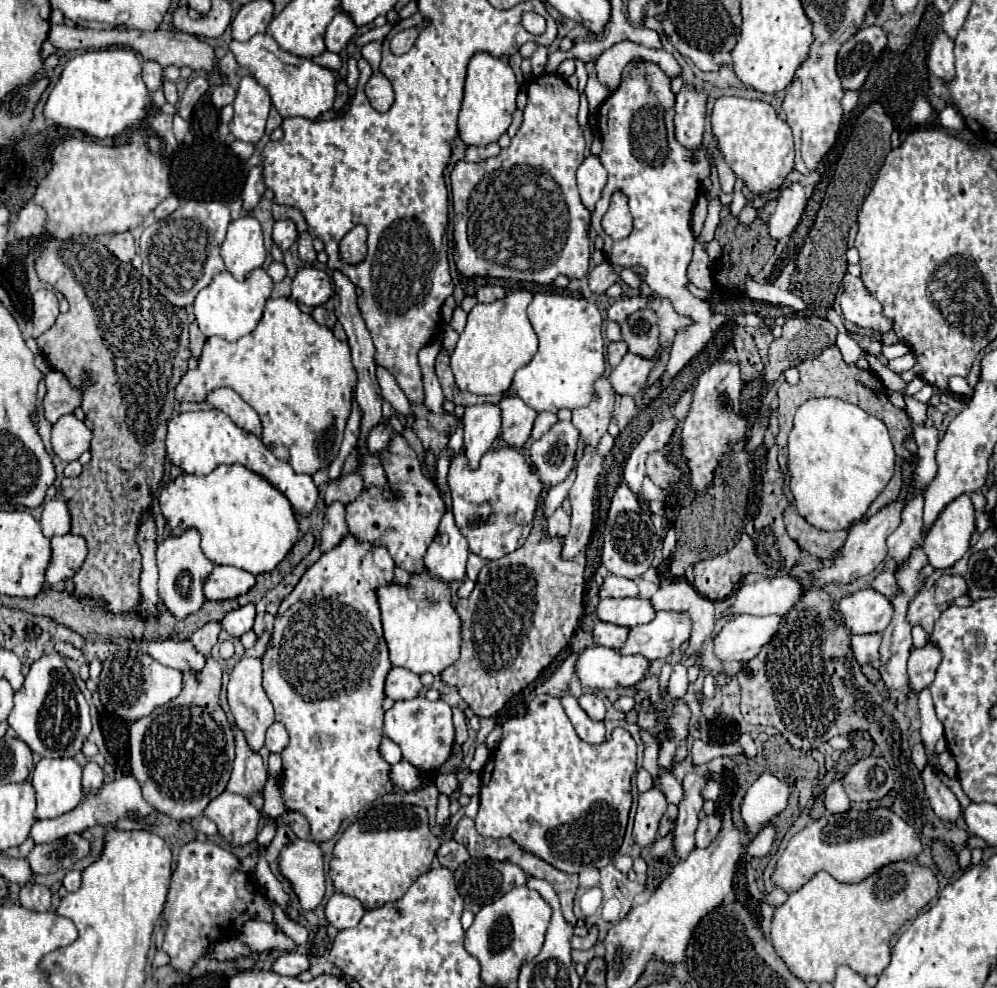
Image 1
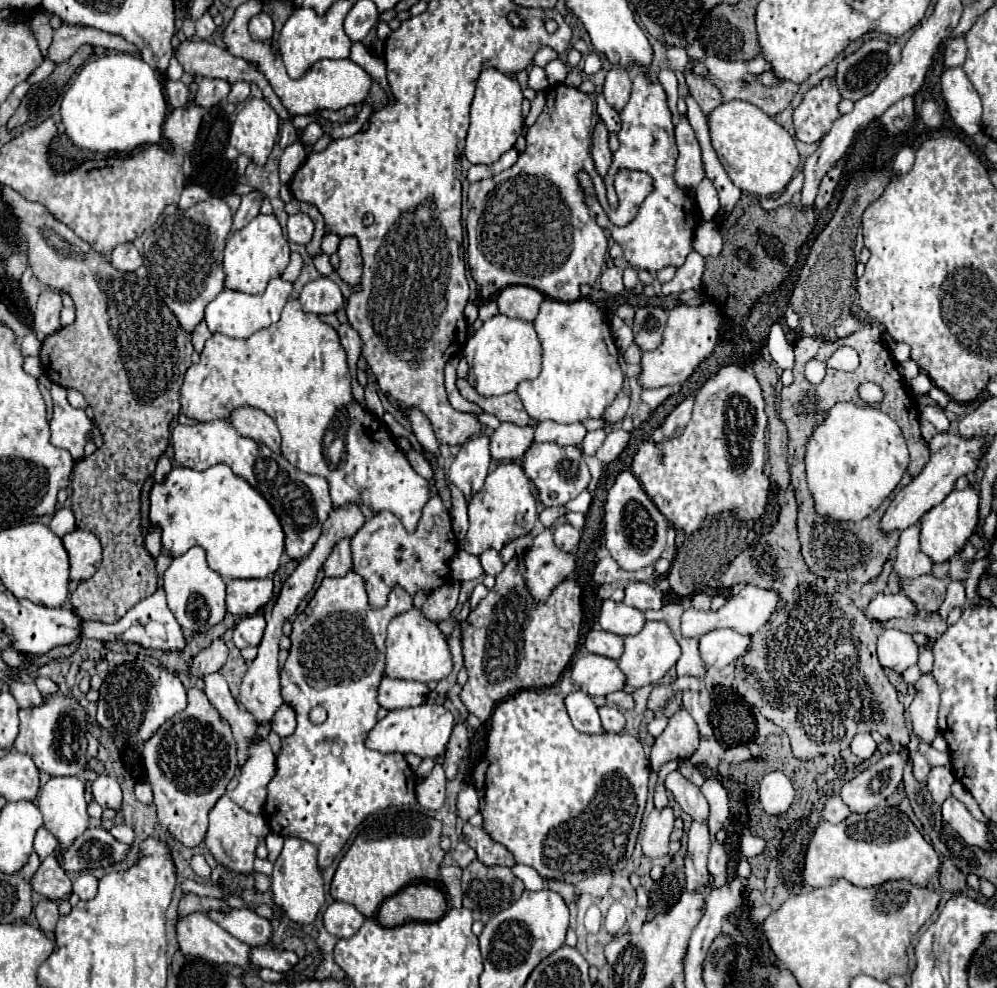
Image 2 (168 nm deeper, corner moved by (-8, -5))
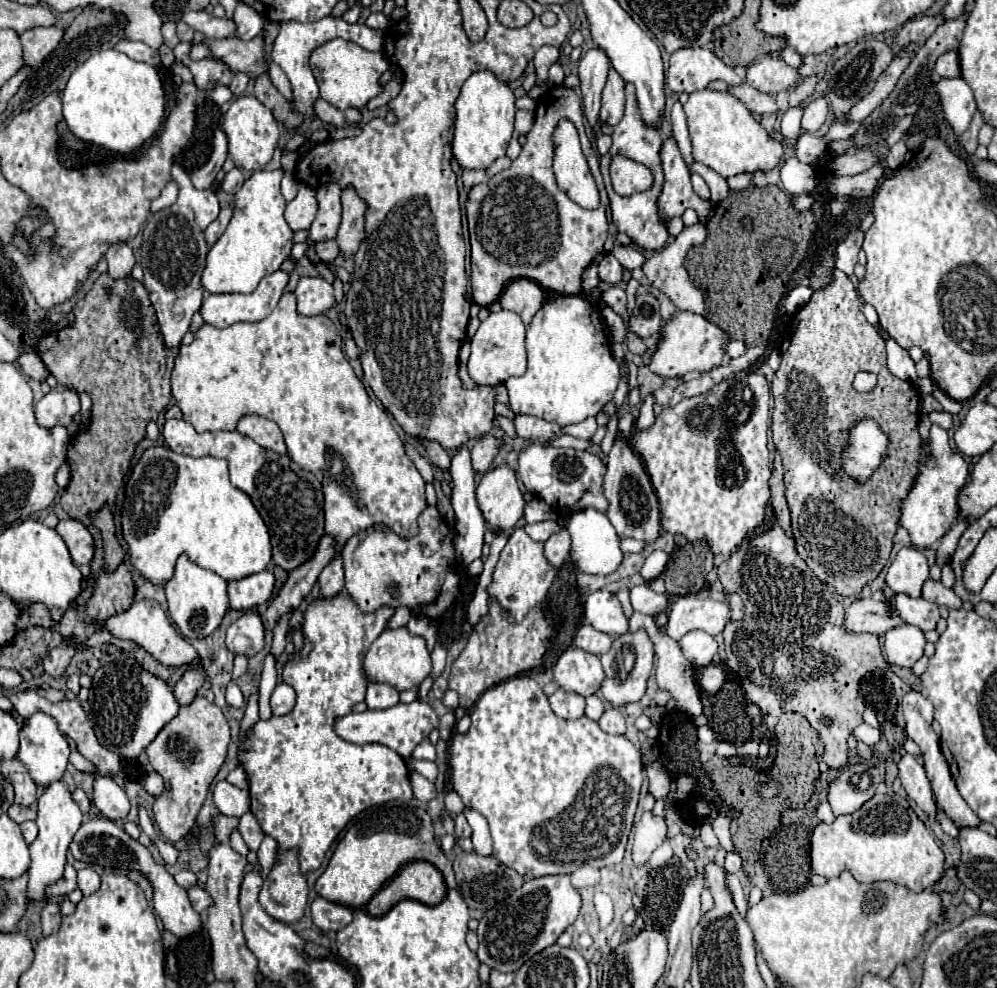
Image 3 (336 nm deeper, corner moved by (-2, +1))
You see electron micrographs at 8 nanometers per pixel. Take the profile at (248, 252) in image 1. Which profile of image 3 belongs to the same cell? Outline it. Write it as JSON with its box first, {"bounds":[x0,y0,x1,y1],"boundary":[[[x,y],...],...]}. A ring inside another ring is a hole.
{"bounds":[202,170,294,294],"boundary":[[[282,170],[254,172],[252,178],[246,180],[242,190],[236,194],[234,216],[206,258],[206,268],[202,274],[202,286],[206,292],[250,294],[264,276],[280,270],[282,262],[288,260],[294,232],[284,220],[286,200],[280,194],[280,178]]]}

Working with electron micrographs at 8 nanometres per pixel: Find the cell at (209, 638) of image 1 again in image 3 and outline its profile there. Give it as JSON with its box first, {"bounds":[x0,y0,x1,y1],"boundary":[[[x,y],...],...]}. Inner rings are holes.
{"bounds":[174,668,206,706],"boundary":[[[196,668],[196,670],[188,670],[184,672],[184,676],[176,682],[174,686],[174,696],[176,700],[184,706],[184,704],[190,704],[198,692],[198,688],[204,684],[204,678],[206,678],[206,672]]]}

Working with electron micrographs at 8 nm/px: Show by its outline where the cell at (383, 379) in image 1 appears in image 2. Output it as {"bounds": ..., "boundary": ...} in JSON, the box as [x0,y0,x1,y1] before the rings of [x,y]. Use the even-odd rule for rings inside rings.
{"bounds":[406,408,440,458],"boundary":[[[412,408],[412,410],[406,412],[406,418],[410,420],[412,430],[414,430],[414,436],[416,436],[418,442],[424,446],[424,450],[438,458],[438,456],[440,456],[440,444],[438,444],[438,440],[436,440],[436,436],[434,436],[432,424],[426,420],[426,416],[422,416],[422,412],[418,412],[416,408]]]}

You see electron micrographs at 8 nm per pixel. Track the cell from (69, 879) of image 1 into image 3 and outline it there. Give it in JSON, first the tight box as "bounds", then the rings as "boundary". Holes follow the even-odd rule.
{"bounds":[78,868,100,896],"boundary":[[[92,868],[78,870],[78,888],[82,890],[84,896],[90,896],[100,888],[100,876]]]}

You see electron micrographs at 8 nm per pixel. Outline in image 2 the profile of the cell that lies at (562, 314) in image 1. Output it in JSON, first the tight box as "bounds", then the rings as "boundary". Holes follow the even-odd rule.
{"bounds":[516,298,624,424],"boundary":[[[546,298],[534,328],[542,346],[542,372],[536,380],[520,382],[516,388],[526,412],[538,422],[554,420],[560,424],[600,418],[624,388],[624,374],[606,314],[586,298],[574,302]]]}

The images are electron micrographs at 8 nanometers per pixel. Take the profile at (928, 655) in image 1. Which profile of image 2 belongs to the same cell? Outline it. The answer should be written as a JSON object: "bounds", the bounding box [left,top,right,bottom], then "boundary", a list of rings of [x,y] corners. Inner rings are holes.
{"bounds":[908,674,940,744],"boundary":[[[930,674],[920,676],[920,680],[916,682],[916,698],[908,708],[912,732],[920,738],[920,742],[932,744],[932,740],[940,732],[936,724],[938,704],[940,704],[940,696],[938,696],[938,686],[934,684],[934,678]]]}

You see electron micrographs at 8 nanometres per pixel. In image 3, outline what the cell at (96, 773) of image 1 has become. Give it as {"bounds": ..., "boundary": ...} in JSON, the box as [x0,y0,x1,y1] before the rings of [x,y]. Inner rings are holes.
{"bounds":[92,776,130,820],"boundary":[[[98,776],[94,780],[92,802],[110,820],[122,820],[130,810],[130,802],[124,790],[110,776]]]}

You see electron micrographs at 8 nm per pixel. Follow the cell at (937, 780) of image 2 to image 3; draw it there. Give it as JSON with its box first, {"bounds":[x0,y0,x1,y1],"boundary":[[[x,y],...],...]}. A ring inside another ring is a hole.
{"bounds":[936,808,958,838],"boundary":[[[938,808],[938,810],[936,810],[936,814],[938,814],[938,822],[940,822],[942,830],[944,830],[948,836],[956,838],[956,836],[958,836],[958,828],[956,828],[956,824],[948,820],[948,816],[944,814],[944,810],[942,810],[942,808]]]}

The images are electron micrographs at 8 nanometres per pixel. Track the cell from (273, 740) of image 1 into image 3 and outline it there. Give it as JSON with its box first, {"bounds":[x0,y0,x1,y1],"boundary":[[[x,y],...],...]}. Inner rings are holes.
{"bounds":[270,684,296,716],"boundary":[[[276,684],[272,698],[270,698],[270,706],[272,706],[272,714],[274,716],[284,716],[290,714],[292,708],[296,706],[296,692],[292,686],[288,684]]]}

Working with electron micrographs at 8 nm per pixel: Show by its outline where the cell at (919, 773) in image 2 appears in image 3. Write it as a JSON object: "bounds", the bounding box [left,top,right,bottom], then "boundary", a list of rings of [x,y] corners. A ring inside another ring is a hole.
{"bounds":[898,754,936,816],"boundary":[[[904,754],[900,764],[898,764],[898,778],[906,790],[906,794],[926,812],[936,816],[936,806],[932,800],[932,786],[930,780],[924,772],[924,766],[912,756],[912,754]]]}

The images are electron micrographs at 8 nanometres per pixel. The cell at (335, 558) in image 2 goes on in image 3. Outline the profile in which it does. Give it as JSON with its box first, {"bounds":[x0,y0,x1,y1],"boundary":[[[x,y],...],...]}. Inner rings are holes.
{"bounds":[318,558,344,596],"boundary":[[[332,558],[324,570],[318,576],[320,592],[322,596],[336,596],[344,588],[344,568],[342,568],[342,558]]]}

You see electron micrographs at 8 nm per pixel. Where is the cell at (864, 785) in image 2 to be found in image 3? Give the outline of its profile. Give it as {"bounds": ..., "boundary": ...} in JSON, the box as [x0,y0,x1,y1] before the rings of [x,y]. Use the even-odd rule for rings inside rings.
{"bounds":[828,764,878,816],"boundary":[[[854,764],[850,768],[844,768],[830,784],[828,802],[836,816],[856,812],[864,802],[868,802],[876,794],[878,784],[872,782],[870,772],[870,766]]]}

